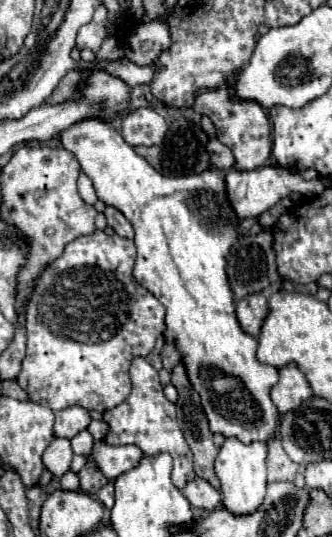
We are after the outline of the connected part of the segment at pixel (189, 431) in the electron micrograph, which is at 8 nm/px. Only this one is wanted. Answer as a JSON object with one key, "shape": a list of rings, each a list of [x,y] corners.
{"shape":[[[179,363],[173,369],[171,383],[175,385],[175,389],[179,393],[177,417],[179,417],[179,425],[183,429],[183,435],[187,439],[187,445],[193,453],[195,473],[197,473],[197,477],[209,481],[215,489],[219,489],[219,479],[213,471],[213,461],[215,461],[215,455],[217,455],[217,447],[213,445],[213,435],[209,431],[205,411],[199,403],[199,395],[193,391],[193,387],[191,387],[187,375],[185,375],[183,363]]]}

